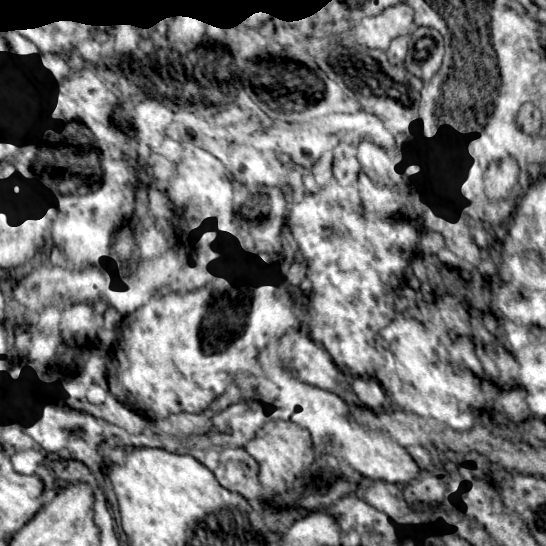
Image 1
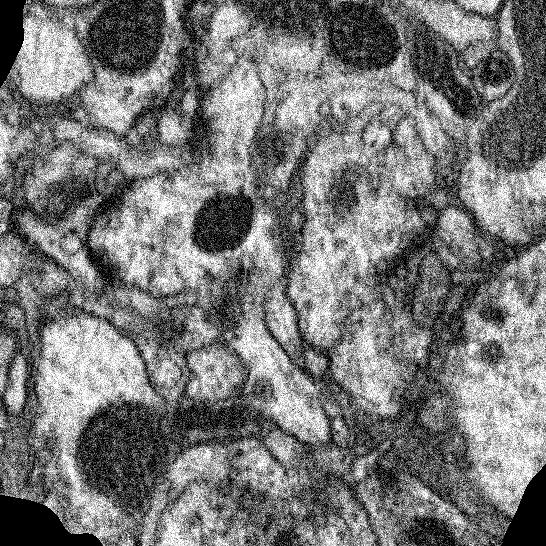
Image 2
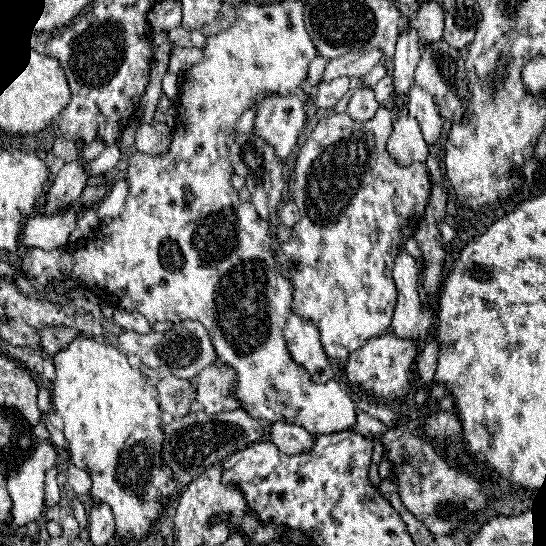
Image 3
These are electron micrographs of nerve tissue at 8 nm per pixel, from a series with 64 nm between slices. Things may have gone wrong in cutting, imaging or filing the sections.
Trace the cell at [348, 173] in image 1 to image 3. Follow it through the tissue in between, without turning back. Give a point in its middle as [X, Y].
[362, 107]

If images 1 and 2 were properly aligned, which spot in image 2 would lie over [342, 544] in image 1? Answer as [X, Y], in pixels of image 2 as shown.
[232, 480]

